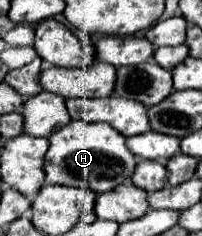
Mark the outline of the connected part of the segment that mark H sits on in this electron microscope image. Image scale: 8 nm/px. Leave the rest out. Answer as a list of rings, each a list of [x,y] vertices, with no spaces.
[[[71,121],[59,133],[49,137],[49,151],[45,153],[47,181],[79,181],[79,183],[51,183],[51,185],[77,185],[93,189],[95,193],[111,191],[121,183],[129,183],[137,167],[137,157],[125,145],[125,137],[115,133],[107,123]]]

